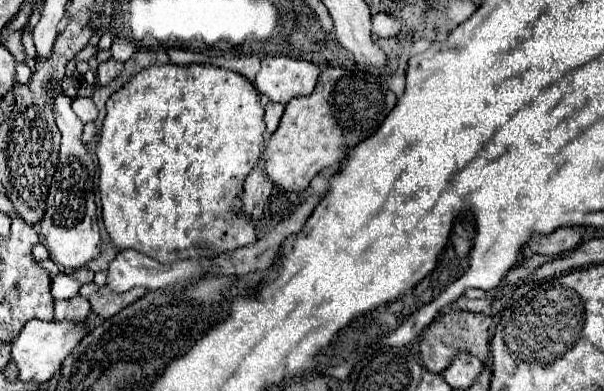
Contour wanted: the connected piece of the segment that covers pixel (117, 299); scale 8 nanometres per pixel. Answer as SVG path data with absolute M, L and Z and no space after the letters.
M94 282L84 284L80 288L80 296L88 298L88 302L92 306L92 312L98 314L100 318L112 318L112 314L118 314L124 306L136 302L136 298L140 298L144 294L146 294L144 288L132 288L128 292L116 294L116 292L108 290L106 286L102 286L102 288L96 286Z

